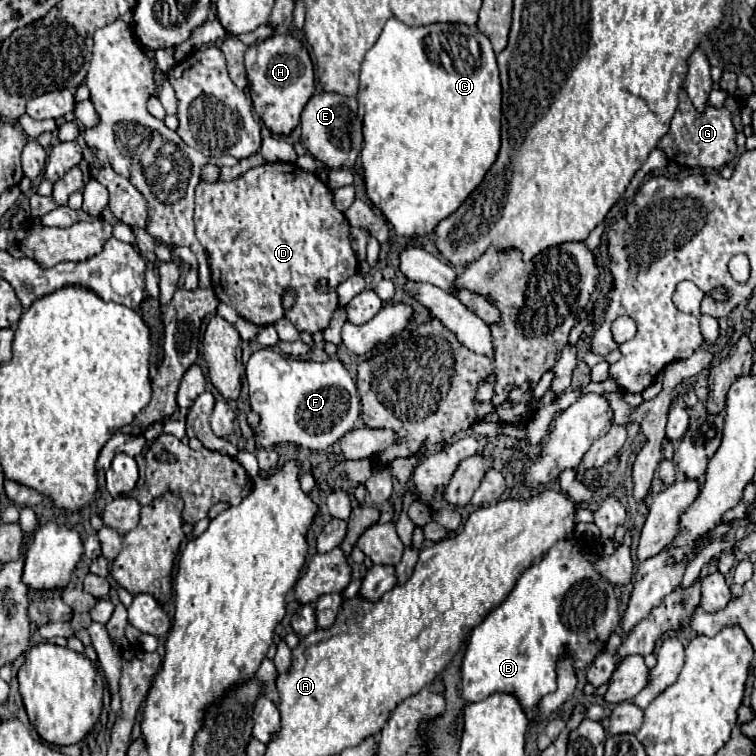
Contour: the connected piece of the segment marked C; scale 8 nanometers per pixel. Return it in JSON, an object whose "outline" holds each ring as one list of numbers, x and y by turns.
{"outline":[[389,19,377,43,367,51,365,61,361,65,361,85,357,95,358,111,363,124,363,149,361,149,361,165,365,169,365,191,375,207,383,211,387,221,393,225,393,231,403,237,425,237,431,235,435,225,455,213,459,205,469,197,469,193,483,181,485,173,497,159,497,151,501,145,502,88,499,83,499,69,495,61,495,53,491,41,477,29,461,23,433,23,423,27,409,27,399,19]]}

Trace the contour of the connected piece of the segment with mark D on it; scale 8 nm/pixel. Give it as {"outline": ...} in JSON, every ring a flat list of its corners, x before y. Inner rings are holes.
{"outline":[[265,163,233,181,209,183,201,179,195,189,195,201,197,239,209,253,213,291,225,305,261,327,283,317,299,331,309,333,323,331,329,325,337,309,337,291,319,291,319,281,325,279,329,287,339,287,359,271,359,259,351,247,349,221,335,207,331,189,315,173,307,173,295,163],[285,291,295,295,295,303,289,309,281,301]]}

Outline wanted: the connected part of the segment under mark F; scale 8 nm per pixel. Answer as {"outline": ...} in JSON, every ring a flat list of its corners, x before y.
{"outline":[[261,349,247,363,249,401,260,417,255,431,257,447,275,447,283,441,297,443,311,451,323,451,339,441,347,431,359,427,361,399,349,371,339,359,323,363,283,357,273,349]]}

